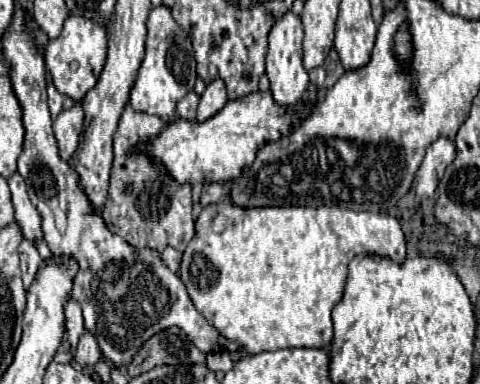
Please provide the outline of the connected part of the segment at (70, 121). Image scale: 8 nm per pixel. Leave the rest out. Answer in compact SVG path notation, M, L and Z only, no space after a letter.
M76 103L68 111L62 111L54 121L54 135L56 135L56 141L58 141L60 157L64 161L68 161L72 157L72 153L76 151L76 147L80 143L82 121L84 121L84 113L82 113L80 103Z

